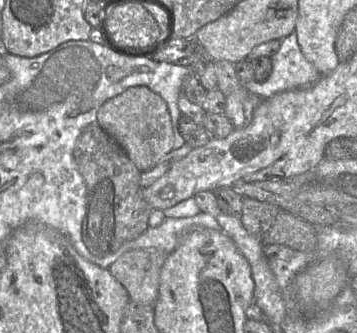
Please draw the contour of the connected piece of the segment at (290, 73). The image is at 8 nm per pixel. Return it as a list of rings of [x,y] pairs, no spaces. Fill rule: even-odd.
[[[295,32],[281,40],[279,50],[270,58],[270,76],[264,82],[253,80],[244,84],[247,91],[259,98],[267,99],[284,91],[306,88],[321,76],[303,55]]]

